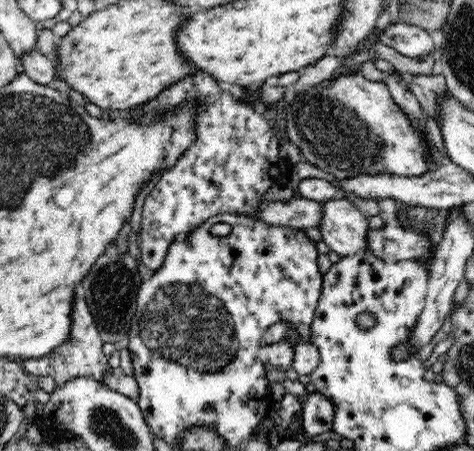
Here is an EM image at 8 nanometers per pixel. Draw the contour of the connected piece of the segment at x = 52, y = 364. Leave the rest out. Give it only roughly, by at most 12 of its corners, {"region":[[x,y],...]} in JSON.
{"region":[[75,296],[69,340],[23,362],[56,388],[111,370],[87,303]]}

